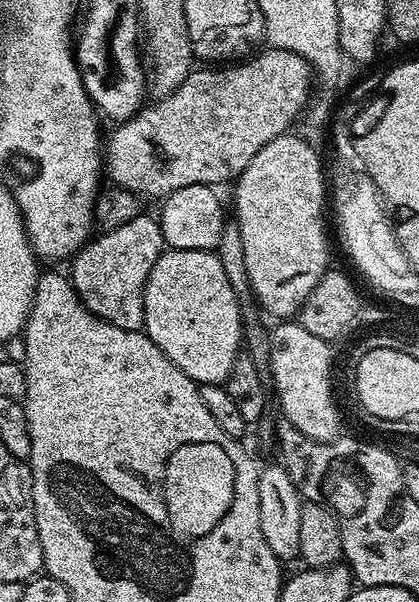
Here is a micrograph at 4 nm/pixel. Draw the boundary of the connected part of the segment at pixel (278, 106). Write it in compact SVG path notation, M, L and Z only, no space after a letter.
M267 47L241 62L202 69L203 72L191 70L176 90L157 99L156 104L147 103L131 120L119 123L115 127L118 129L108 136L104 144L104 168L117 187L126 188L143 198L165 198L176 190L184 190L184 186L219 186L225 180L237 181L248 162L252 162L252 158L256 158L268 142L287 135L293 129L290 127L294 119L311 99L310 64L302 56L288 50Z

